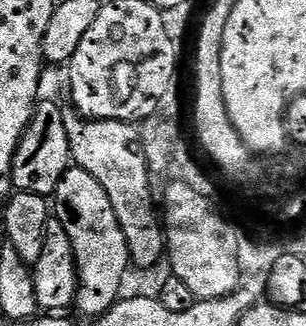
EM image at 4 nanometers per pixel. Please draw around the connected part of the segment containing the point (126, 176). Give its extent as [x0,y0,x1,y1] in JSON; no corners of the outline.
[63,107,167,269]

